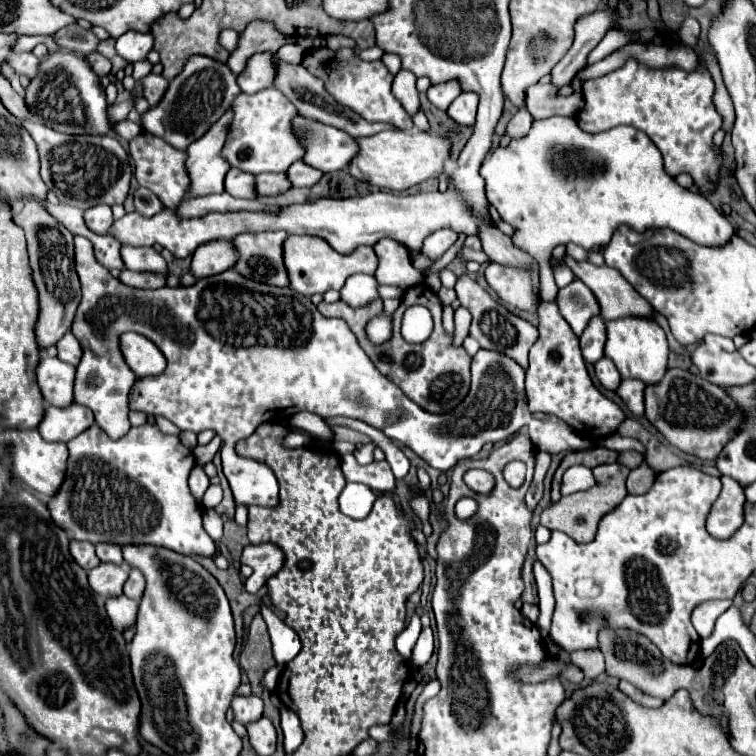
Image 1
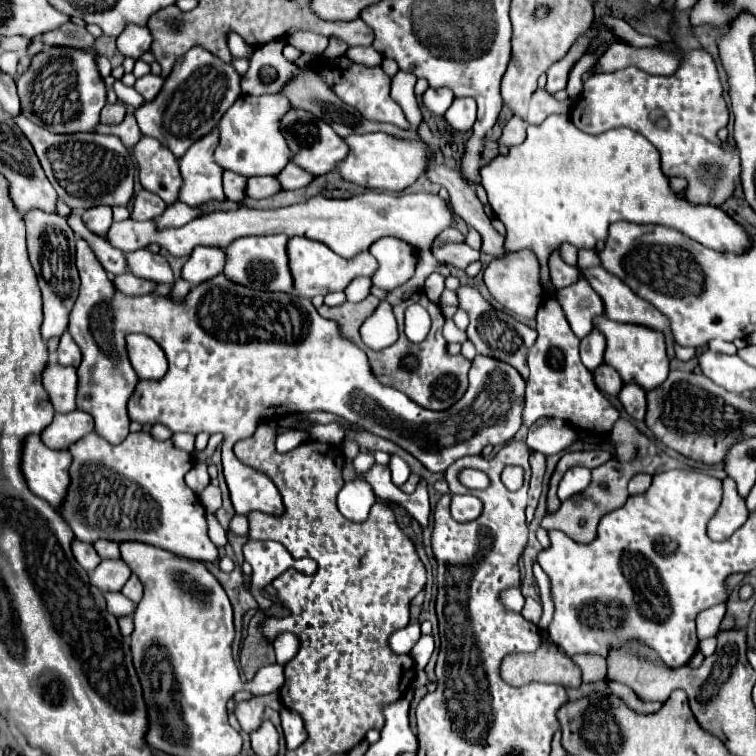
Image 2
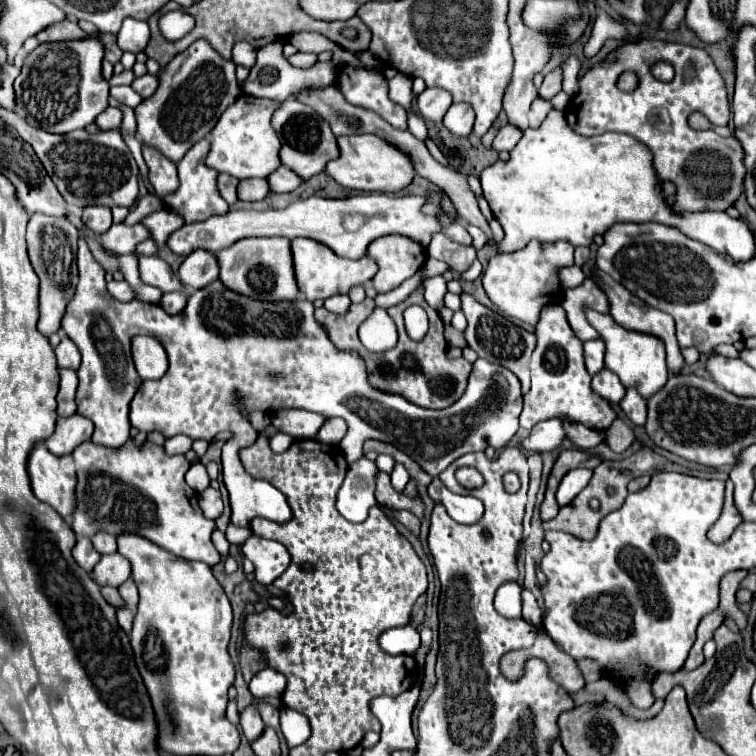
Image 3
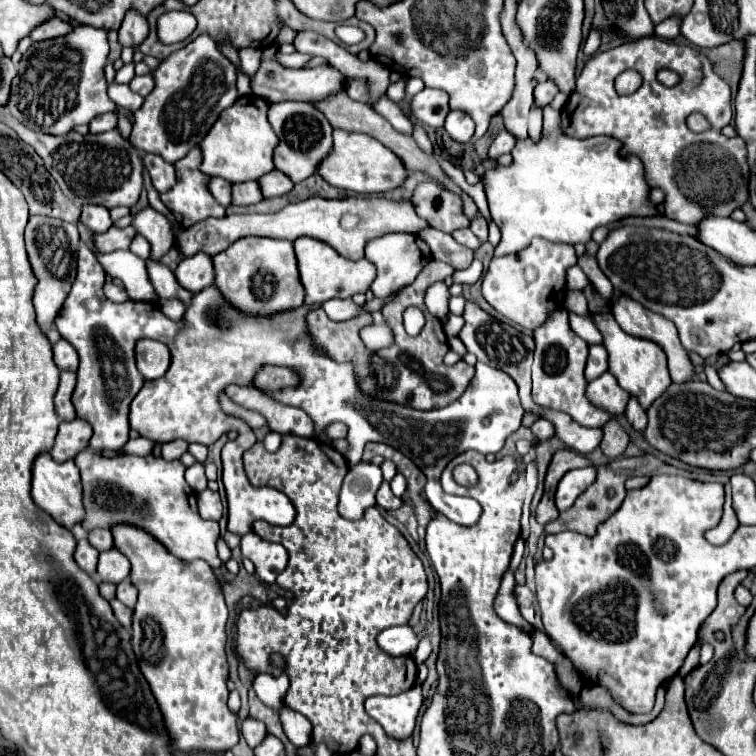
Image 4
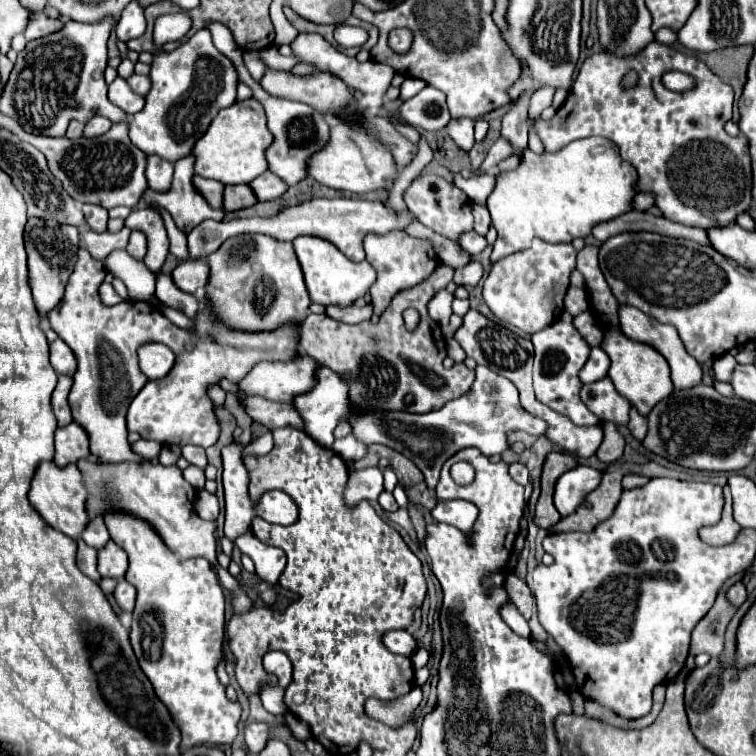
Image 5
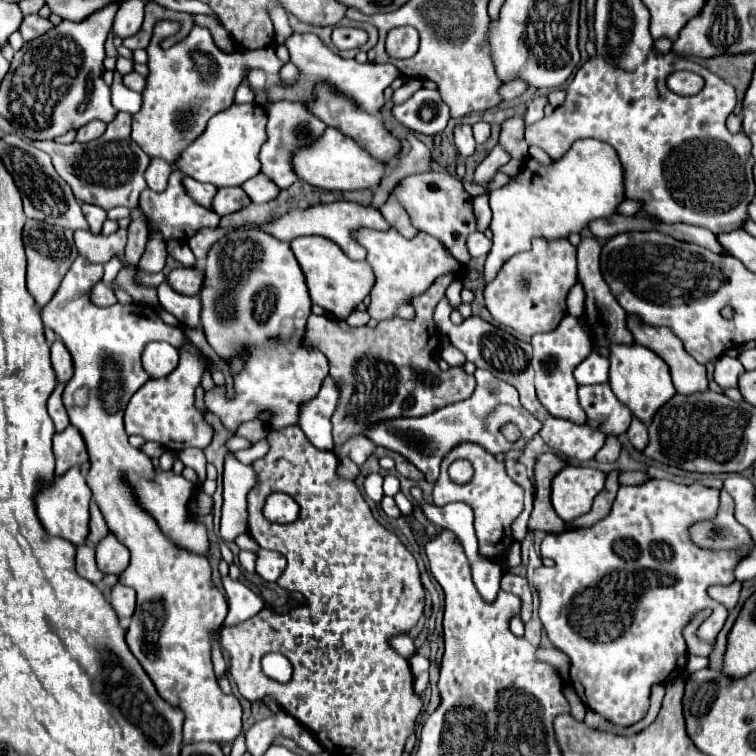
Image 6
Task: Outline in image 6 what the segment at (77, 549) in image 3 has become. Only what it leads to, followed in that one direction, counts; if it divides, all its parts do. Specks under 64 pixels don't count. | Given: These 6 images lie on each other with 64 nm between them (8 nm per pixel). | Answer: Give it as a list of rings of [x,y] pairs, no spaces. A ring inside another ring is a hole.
[[[82,546],[82,548],[78,548],[78,552],[76,552],[76,572],[82,578],[90,580],[92,584],[100,584],[102,582],[104,574],[96,566],[94,546]]]

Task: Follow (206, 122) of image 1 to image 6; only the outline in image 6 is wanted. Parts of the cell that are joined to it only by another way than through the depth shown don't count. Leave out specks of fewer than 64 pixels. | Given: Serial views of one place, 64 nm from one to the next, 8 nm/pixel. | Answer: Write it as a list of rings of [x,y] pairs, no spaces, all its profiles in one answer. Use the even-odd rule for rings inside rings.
[[[194,26],[184,40],[168,50],[150,44],[146,52],[150,74],[142,90],[142,108],[132,120],[132,140],[140,144],[150,158],[162,158],[170,164],[188,142],[194,142],[204,132],[214,114],[232,106],[234,92],[248,78],[250,70],[265,70],[268,76],[276,76],[284,64],[276,58],[272,46],[226,54],[214,44],[210,30],[204,26]]]

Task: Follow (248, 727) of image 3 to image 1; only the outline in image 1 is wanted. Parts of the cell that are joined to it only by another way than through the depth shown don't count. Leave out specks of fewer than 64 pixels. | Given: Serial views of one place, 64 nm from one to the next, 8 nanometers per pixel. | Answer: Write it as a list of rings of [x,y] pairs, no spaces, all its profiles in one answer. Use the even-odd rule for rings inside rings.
[[[234,696],[232,700],[232,710],[234,710],[234,718],[240,724],[252,724],[258,718],[262,718],[264,714],[264,702],[260,696]]]

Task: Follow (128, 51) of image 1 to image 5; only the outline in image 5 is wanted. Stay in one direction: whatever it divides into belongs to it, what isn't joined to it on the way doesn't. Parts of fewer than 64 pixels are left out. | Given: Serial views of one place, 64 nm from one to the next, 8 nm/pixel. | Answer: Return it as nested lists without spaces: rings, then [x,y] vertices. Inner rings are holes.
[[[130,2],[124,10],[122,16],[116,24],[116,34],[122,42],[130,40],[130,38],[138,38],[142,36],[146,30],[146,20],[144,20],[144,8],[138,6],[138,2]]]

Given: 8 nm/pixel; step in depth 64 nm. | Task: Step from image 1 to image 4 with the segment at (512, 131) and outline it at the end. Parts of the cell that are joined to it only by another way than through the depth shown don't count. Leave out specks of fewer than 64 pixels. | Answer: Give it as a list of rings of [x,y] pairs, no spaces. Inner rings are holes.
[[[502,130],[502,132],[496,136],[496,140],[492,142],[492,146],[490,146],[490,150],[488,150],[488,158],[490,158],[490,160],[496,160],[496,158],[500,158],[502,154],[510,154],[512,148],[514,148],[514,144],[516,144],[516,138],[512,138],[512,134],[508,134],[506,130]]]

